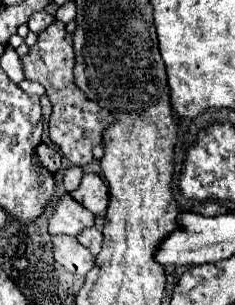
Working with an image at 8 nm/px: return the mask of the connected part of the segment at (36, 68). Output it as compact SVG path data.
M54 22L44 32L38 34L38 42L22 58L24 76L32 82L40 82L46 88L46 96L52 102L52 116L48 122L48 136L54 146L60 148L62 156L76 166L86 166L92 162L92 148L102 142L102 130L114 122L114 116L100 108L96 102L90 102L86 94L74 84L74 52L72 52L72 34L66 32L62 22Z

